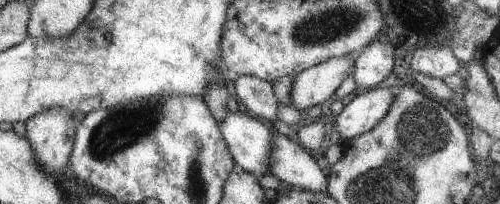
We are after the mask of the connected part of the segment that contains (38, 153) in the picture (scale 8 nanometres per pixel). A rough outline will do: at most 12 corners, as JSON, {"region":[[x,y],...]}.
{"region":[[65,108],[25,120],[39,166],[64,174],[77,122]]}

